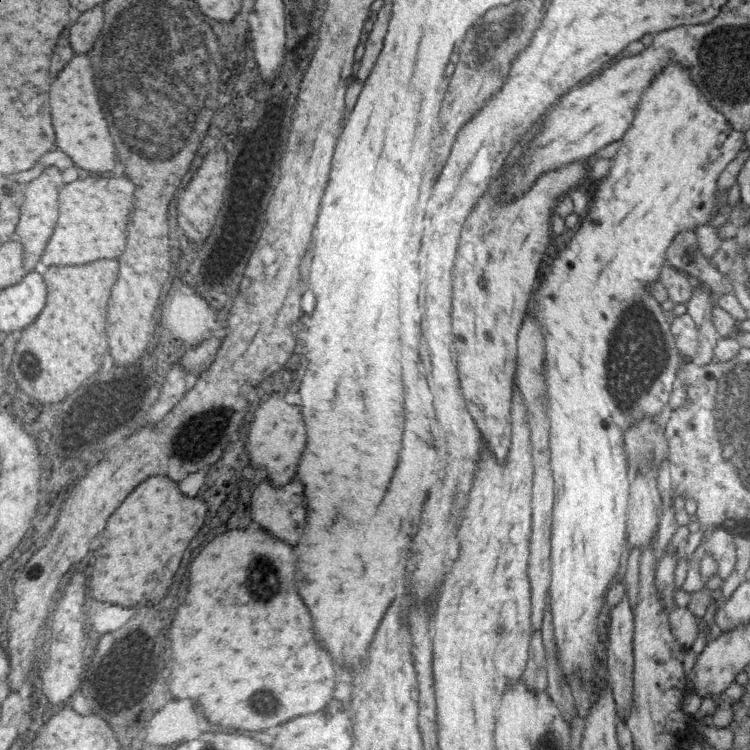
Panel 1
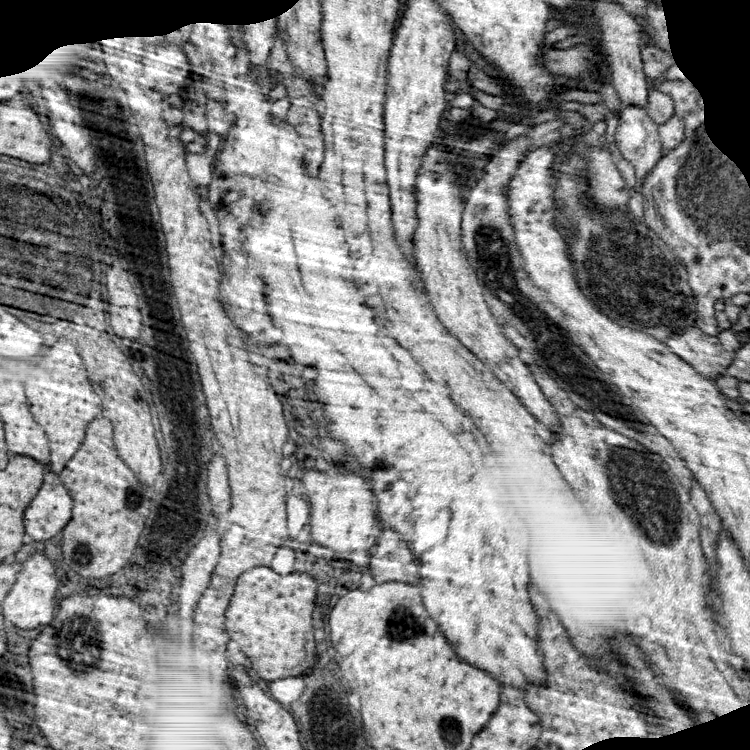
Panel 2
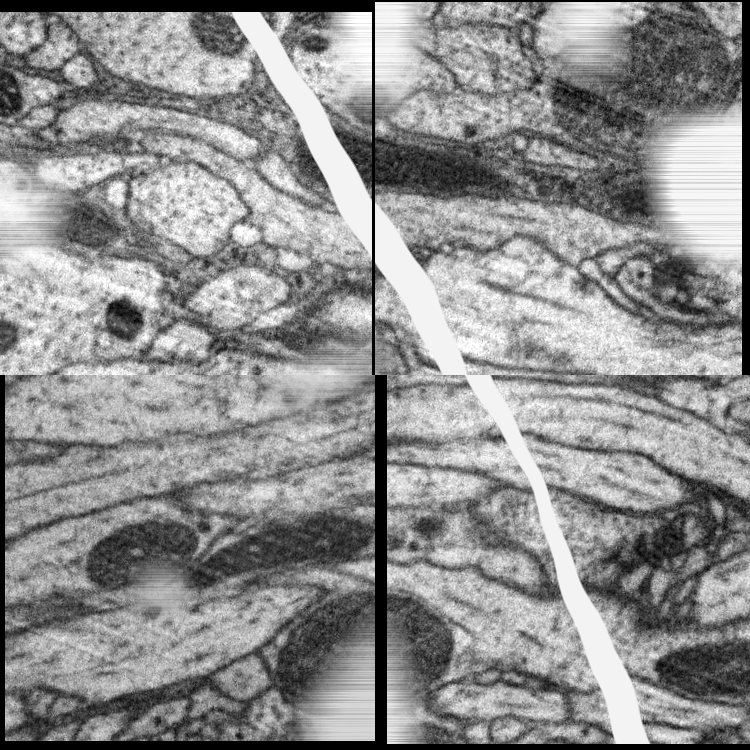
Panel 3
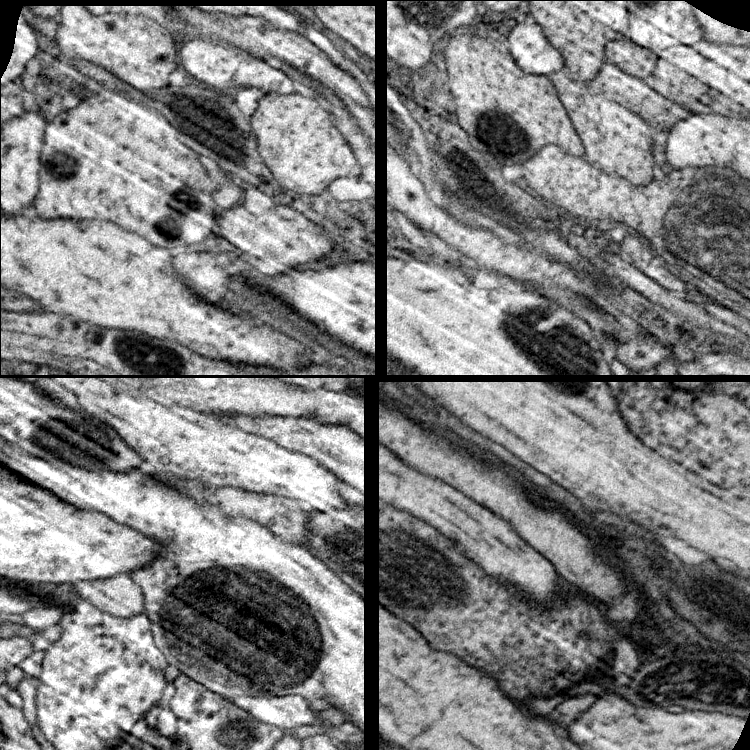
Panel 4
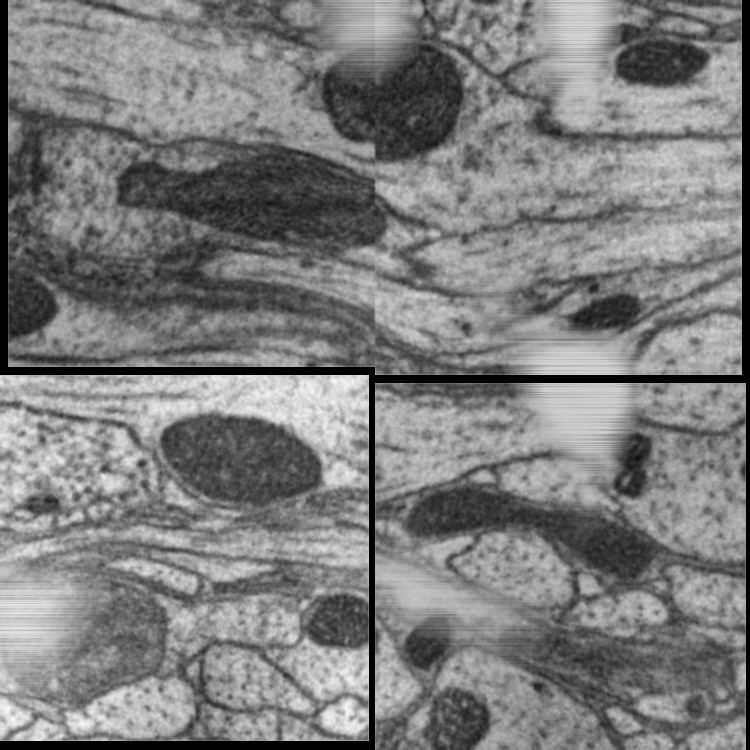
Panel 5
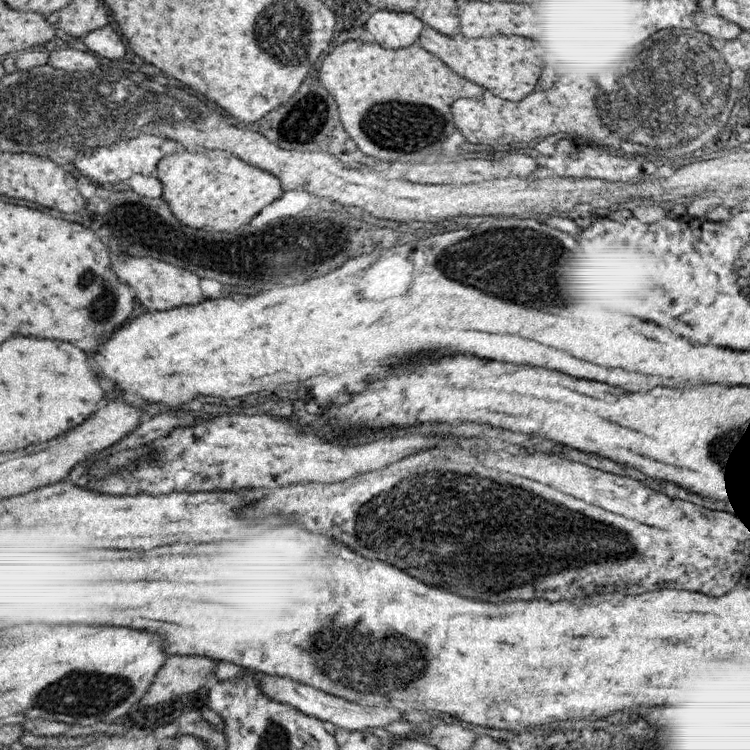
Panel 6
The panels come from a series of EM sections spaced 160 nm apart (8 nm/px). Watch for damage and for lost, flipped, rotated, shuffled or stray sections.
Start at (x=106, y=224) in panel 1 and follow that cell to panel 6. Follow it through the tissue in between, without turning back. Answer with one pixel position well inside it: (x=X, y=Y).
(x=508, y=67)

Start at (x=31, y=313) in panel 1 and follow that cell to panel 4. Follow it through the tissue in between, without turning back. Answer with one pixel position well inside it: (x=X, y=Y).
(x=530, y=48)

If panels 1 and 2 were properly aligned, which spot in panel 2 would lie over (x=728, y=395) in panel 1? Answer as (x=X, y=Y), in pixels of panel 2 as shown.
(x=690, y=179)

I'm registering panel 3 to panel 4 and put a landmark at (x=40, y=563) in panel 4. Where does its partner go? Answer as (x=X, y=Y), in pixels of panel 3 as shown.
(x=156, y=676)

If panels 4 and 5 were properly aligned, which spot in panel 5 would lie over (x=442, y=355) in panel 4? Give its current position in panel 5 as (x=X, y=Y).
(x=332, y=404)

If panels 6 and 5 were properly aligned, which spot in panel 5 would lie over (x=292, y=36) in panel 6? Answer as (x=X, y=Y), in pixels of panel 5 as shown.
(x=436, y=718)

